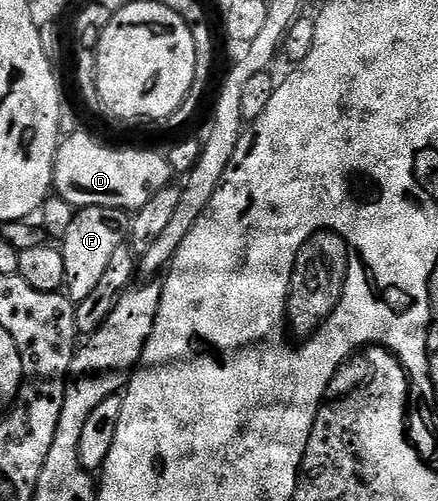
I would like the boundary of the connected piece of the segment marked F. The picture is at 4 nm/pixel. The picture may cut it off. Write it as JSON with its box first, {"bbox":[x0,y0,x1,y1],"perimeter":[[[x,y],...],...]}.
{"bbox":[61,207,129,301],"perimeter":[[[89,207],[76,212],[69,231],[61,238],[61,248],[65,259],[65,292],[72,301],[84,301],[97,287],[105,272],[109,258],[118,249],[124,248],[129,237],[129,217],[122,209],[113,207]]]}

